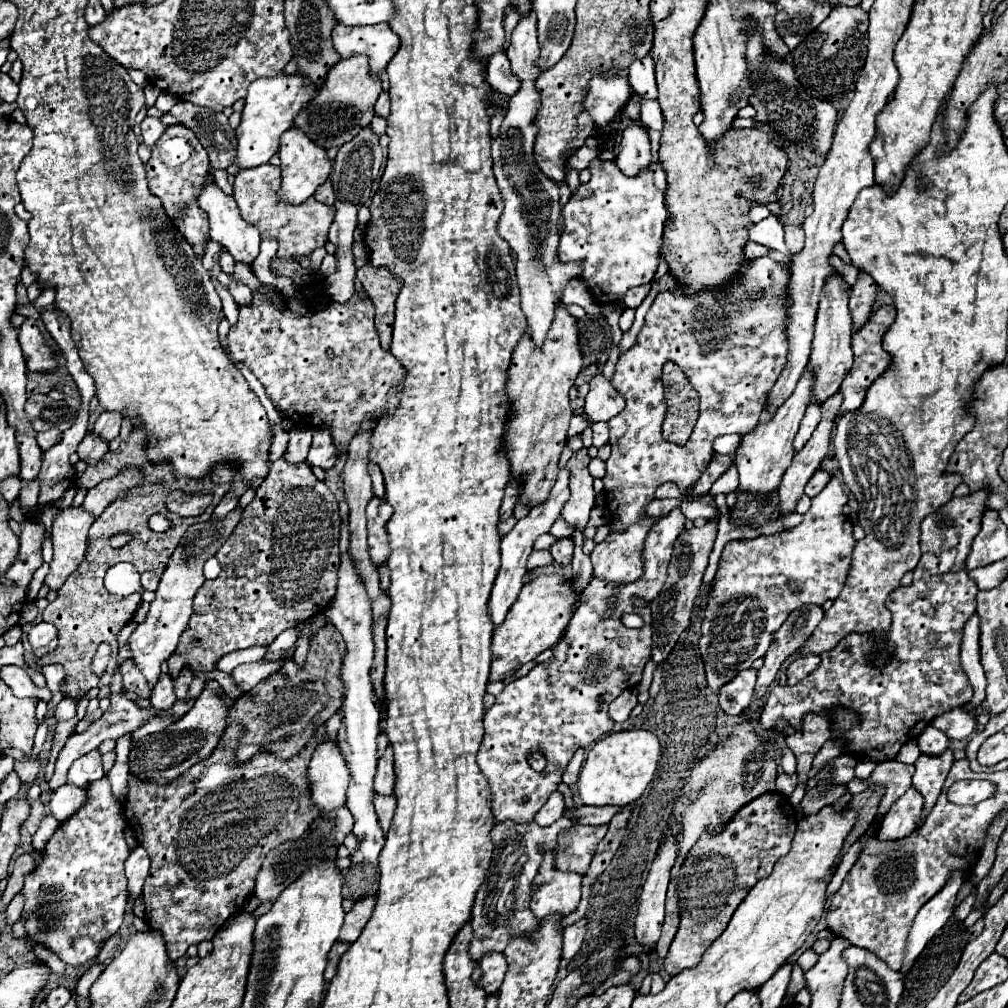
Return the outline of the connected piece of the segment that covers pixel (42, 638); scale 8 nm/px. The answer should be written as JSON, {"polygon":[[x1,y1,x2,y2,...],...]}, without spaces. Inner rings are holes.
{"polygon":[[40,622,40,624,34,624,28,632,28,642,32,648,42,648,42,646,48,646,54,638,56,638,58,630,56,626,48,624,48,622]]}

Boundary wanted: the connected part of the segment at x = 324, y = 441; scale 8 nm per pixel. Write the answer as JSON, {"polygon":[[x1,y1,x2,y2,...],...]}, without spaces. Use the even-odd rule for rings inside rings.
{"polygon":[[326,428,314,430,314,438,312,438,310,454,308,454,308,464,328,470,334,466,336,460,338,460,338,454,334,450,334,442,332,442,330,432]]}

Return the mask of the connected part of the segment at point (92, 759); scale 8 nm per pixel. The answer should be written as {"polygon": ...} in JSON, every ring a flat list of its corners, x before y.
{"polygon":[[92,750,84,756,80,756,70,772,68,772,68,784,74,784,74,786,86,786,98,778,104,776,104,770,102,770,102,754,98,750]]}

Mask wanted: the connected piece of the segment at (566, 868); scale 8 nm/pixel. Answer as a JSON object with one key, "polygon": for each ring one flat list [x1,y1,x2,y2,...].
{"polygon":[[608,824,602,826,572,826,558,838,556,868,562,872,586,874,600,840,606,836]]}

